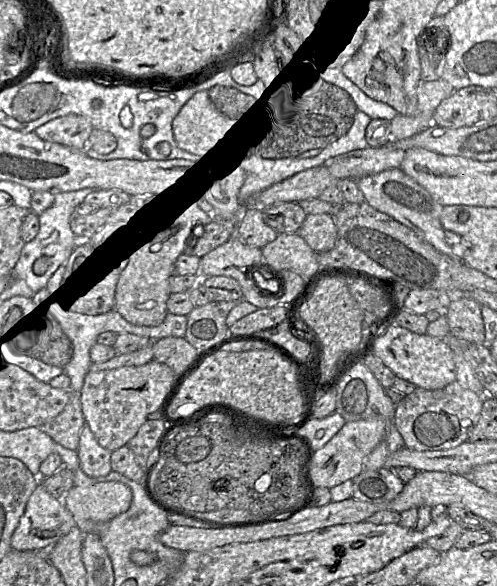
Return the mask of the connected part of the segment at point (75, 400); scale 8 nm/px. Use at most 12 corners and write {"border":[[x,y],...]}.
{"border":[[79,393],[42,429],[77,450],[84,424]]}

